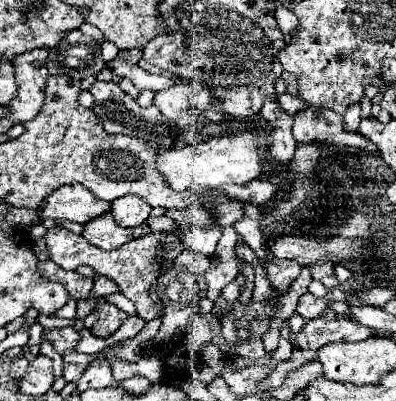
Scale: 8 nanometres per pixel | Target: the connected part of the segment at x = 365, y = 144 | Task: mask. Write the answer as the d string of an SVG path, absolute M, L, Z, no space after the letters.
M307 106L305 110L297 112L293 116L293 138L297 142L309 144L311 140L319 140L325 144L337 144L337 146L351 146L351 148L363 148L373 154L377 154L377 146L363 138L357 132L343 130L343 120L333 110L327 108L313 108Z

